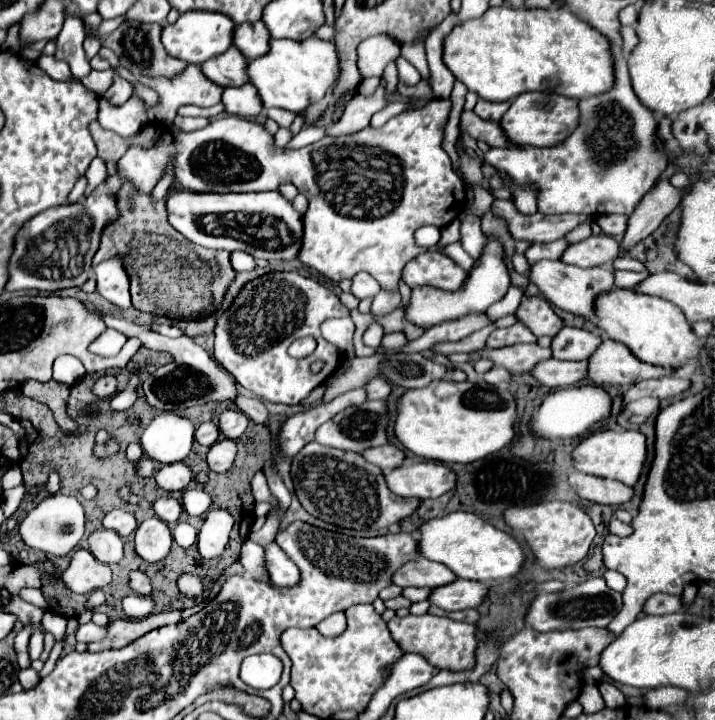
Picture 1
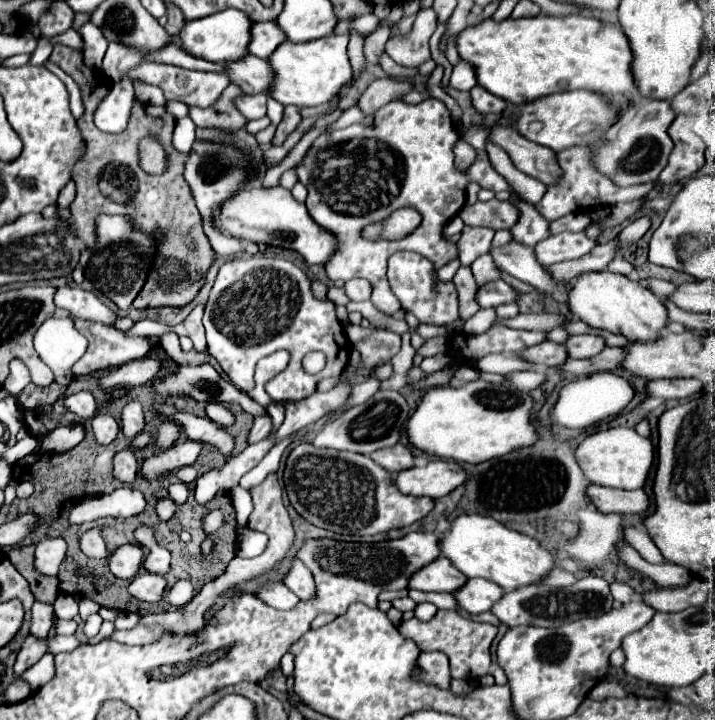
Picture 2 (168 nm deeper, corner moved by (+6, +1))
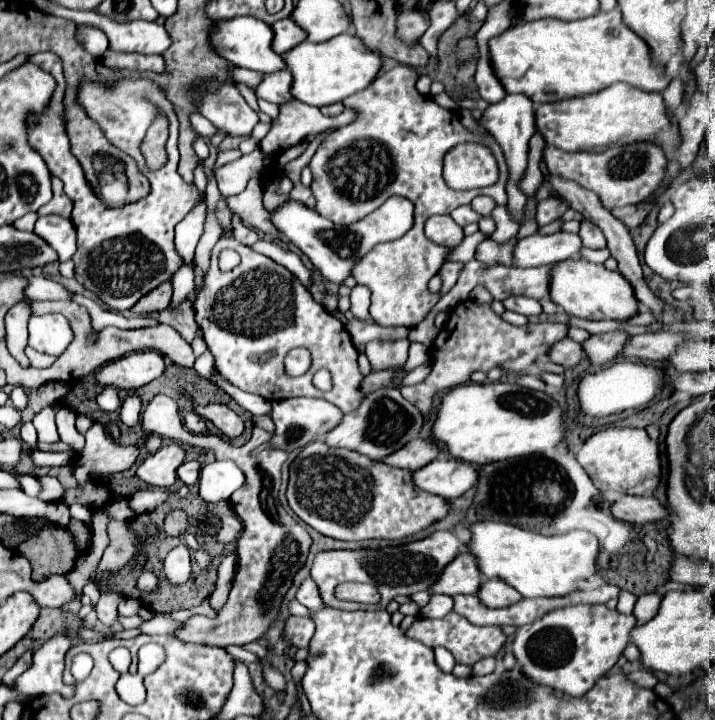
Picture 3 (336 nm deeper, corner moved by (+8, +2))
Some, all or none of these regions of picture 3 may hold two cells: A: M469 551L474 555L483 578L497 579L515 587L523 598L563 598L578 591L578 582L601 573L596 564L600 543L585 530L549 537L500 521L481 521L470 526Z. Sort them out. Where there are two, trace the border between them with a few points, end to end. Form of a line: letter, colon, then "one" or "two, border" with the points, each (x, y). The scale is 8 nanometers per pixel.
A: one

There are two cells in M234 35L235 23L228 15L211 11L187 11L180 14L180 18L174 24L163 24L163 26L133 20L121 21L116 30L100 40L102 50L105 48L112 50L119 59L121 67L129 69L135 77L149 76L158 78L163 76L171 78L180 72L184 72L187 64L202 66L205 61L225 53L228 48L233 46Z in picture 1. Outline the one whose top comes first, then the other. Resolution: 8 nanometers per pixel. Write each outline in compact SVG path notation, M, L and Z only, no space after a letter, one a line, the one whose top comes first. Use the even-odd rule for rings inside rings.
M187 11L174 24L163 24L161 40L171 57L187 64L202 66L233 46L235 23L228 15L211 11Z
M124 20L110 35L100 39L101 48L102 50L105 48L112 50L119 59L121 67L129 69L137 78L141 76L171 78L180 72L184 72L187 63L171 57L171 54L166 52L161 40L162 29L163 26L156 23Z

